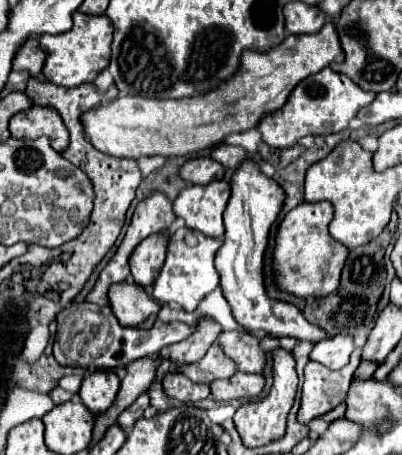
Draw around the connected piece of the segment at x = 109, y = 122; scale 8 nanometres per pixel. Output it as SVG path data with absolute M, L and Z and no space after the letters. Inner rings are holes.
M332 22L316 34L290 34L286 40L268 50L254 52L246 50L240 58L240 68L216 90L206 94L180 98L180 100L150 100L142 96L120 96L106 106L96 106L82 114L84 134L94 148L112 156L142 158L142 156L186 156L212 148L228 134L246 132L254 128L266 112L280 110L286 98L302 78L330 66L332 62L342 62L344 50L340 48L338 34Z

